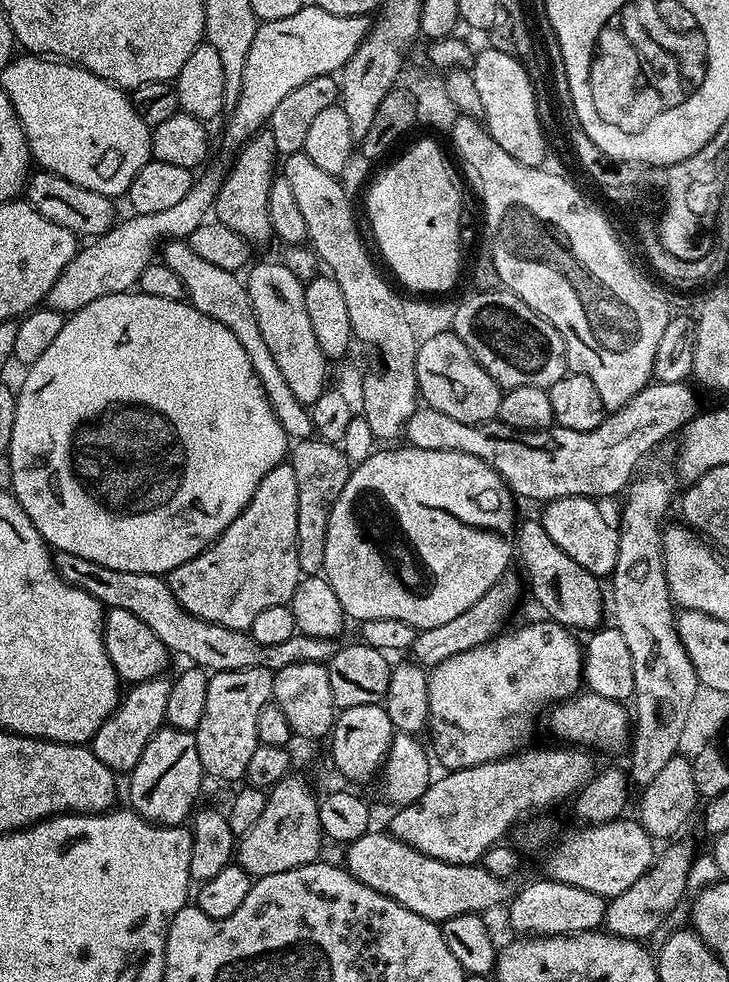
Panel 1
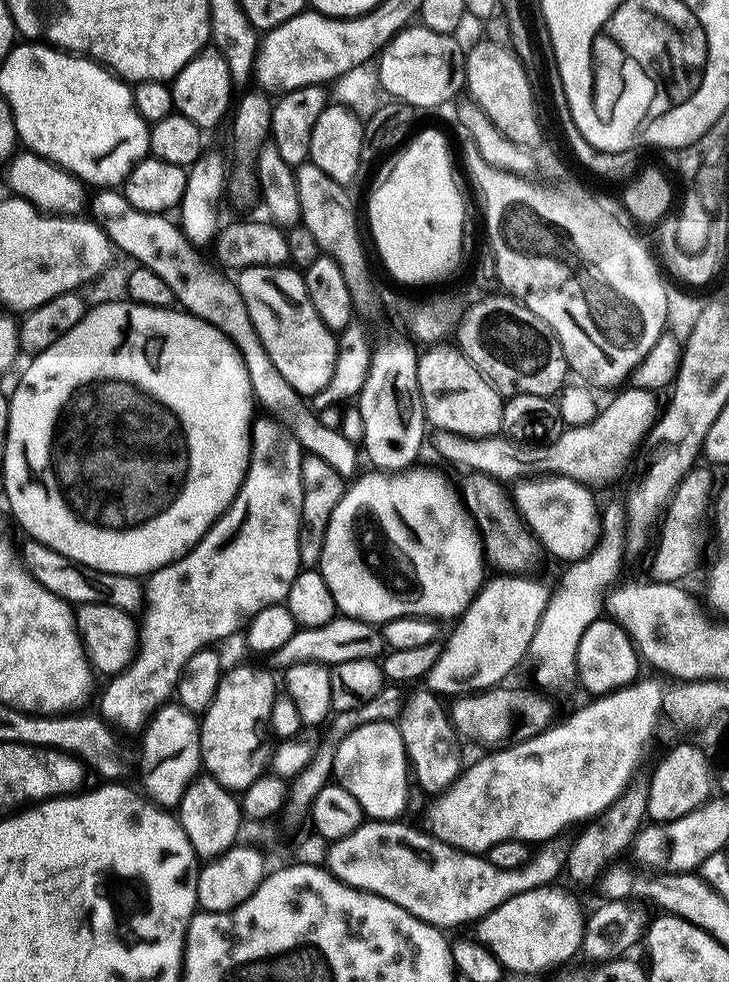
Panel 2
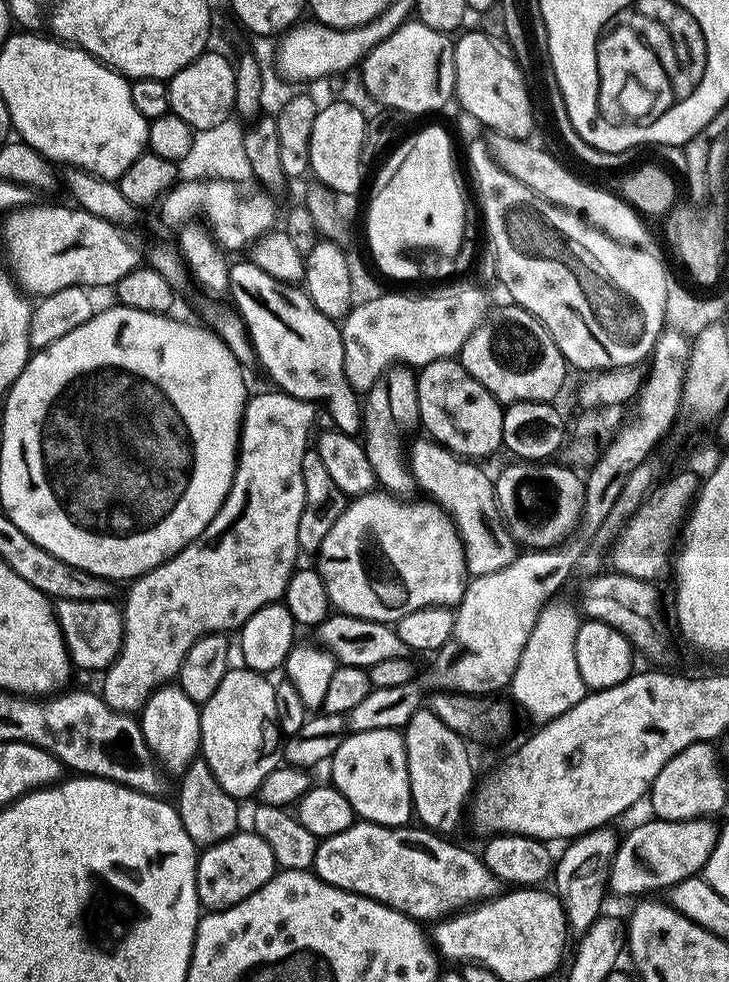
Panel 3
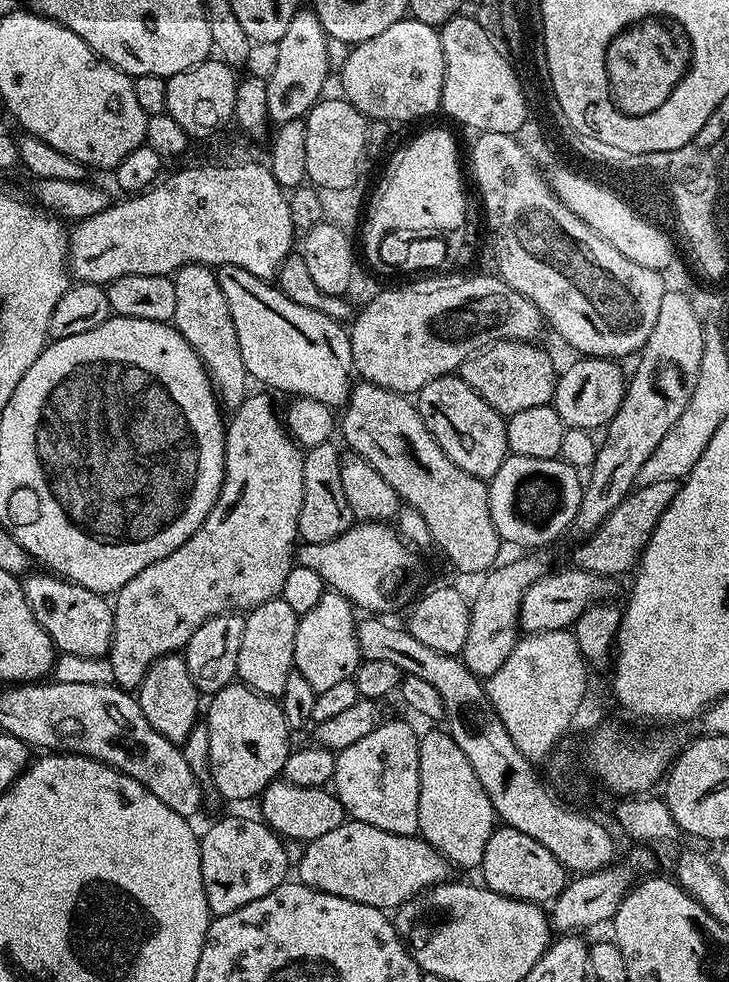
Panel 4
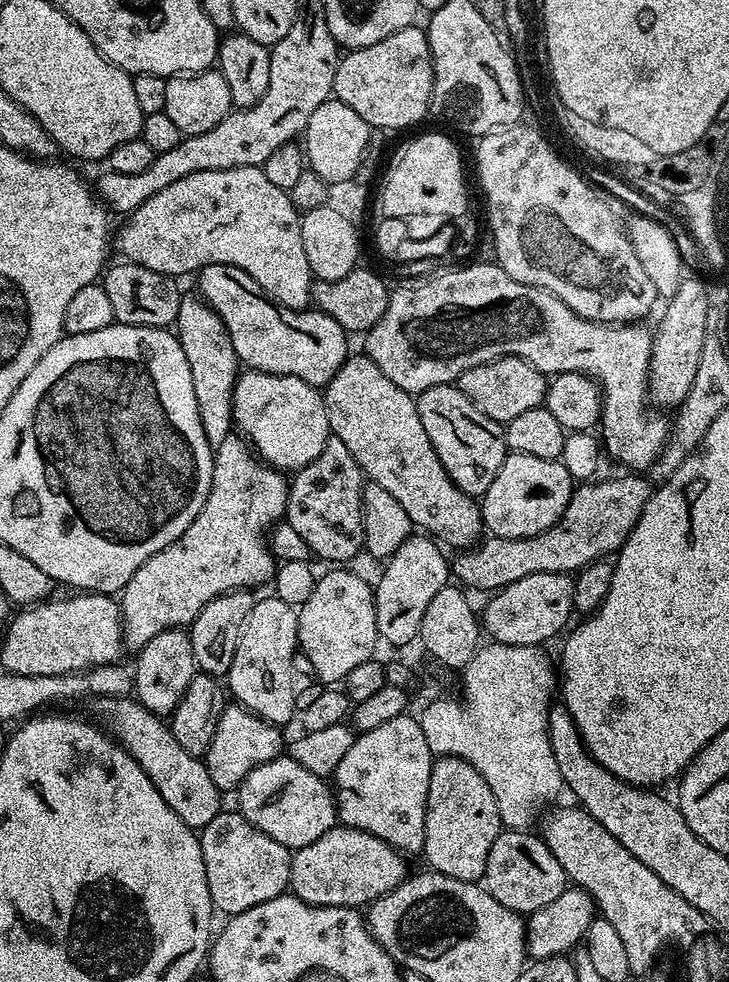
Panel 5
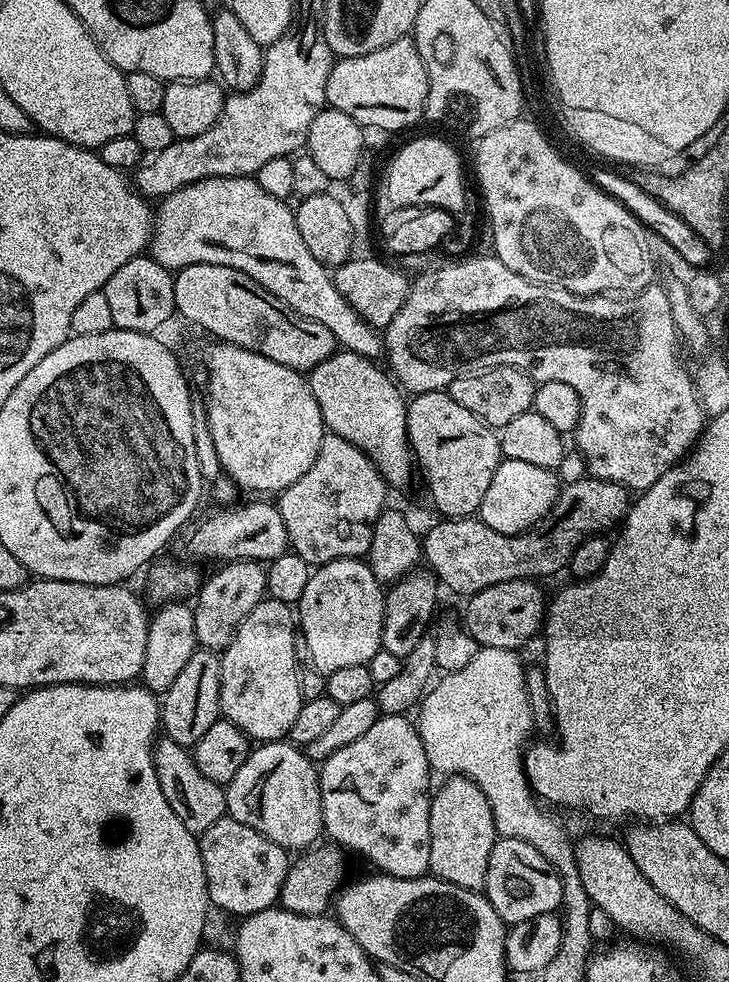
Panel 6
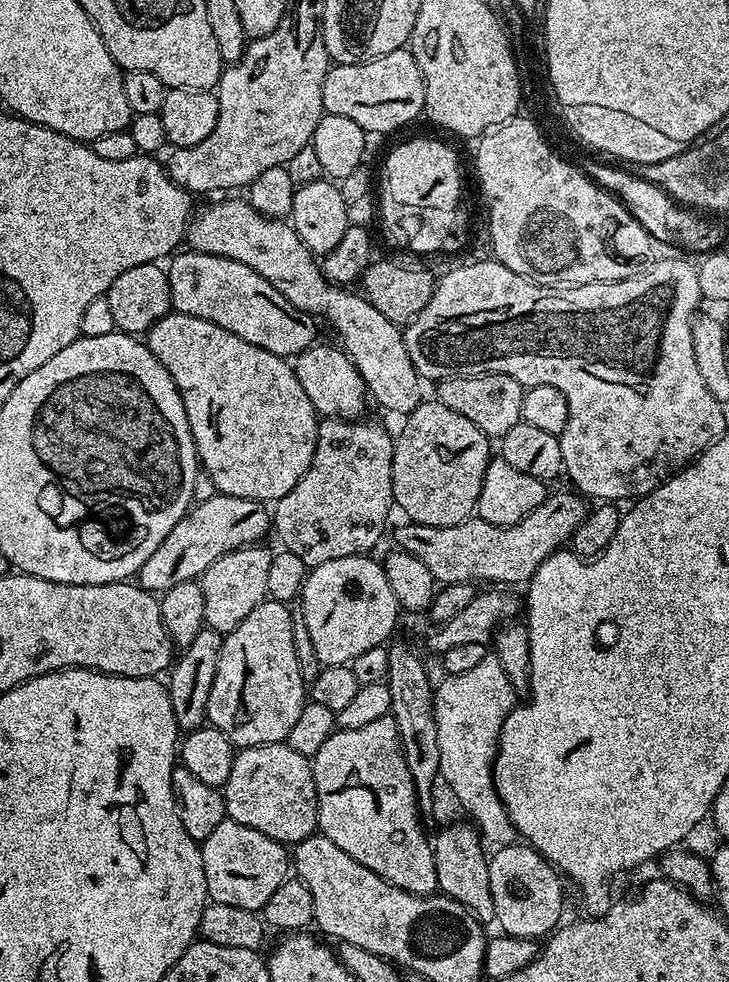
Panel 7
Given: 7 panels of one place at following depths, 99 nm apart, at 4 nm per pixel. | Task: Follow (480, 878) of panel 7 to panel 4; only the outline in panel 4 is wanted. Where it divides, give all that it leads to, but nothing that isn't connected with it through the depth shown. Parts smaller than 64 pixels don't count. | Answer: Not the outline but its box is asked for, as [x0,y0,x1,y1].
[418,730,498,869]

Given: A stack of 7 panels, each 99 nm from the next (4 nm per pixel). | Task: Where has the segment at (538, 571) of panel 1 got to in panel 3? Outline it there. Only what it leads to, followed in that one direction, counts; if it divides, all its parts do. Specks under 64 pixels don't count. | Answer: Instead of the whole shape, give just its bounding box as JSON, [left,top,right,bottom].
[406,438,518,577]

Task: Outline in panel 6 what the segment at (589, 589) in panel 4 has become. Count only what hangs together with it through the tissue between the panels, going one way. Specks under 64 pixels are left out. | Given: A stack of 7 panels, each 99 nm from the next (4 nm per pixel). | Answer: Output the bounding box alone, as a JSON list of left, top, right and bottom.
[462,580,546,648]

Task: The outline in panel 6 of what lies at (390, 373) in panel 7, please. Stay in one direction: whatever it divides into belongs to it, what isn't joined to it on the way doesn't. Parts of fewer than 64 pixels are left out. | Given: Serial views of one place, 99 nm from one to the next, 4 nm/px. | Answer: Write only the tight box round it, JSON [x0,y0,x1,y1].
[150,176,382,358]

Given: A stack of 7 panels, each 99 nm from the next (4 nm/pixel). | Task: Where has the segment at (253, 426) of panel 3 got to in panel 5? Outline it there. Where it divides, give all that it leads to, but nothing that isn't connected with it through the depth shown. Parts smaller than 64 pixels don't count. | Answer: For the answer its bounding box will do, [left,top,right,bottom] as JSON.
[118,434,289,650]

